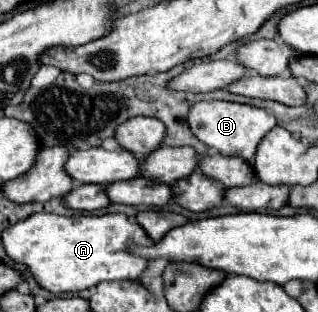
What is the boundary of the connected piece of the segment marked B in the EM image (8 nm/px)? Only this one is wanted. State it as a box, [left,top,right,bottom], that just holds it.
[188,99,276,163]

